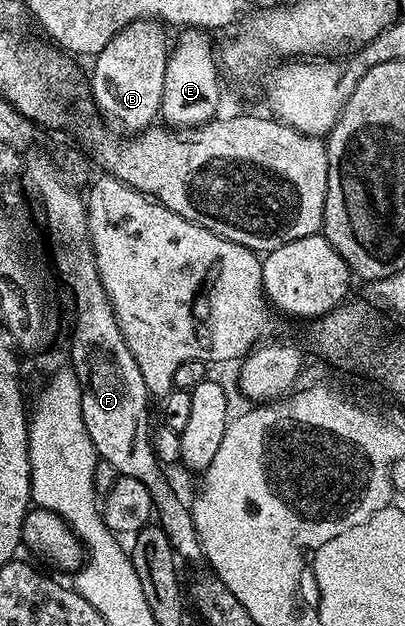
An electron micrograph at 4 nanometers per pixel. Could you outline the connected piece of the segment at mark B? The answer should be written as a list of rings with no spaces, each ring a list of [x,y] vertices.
[[[137,19],[113,35],[104,50],[94,57],[88,89],[105,124],[115,132],[135,134],[151,126],[159,116],[165,66],[168,64],[168,40],[159,20]]]

